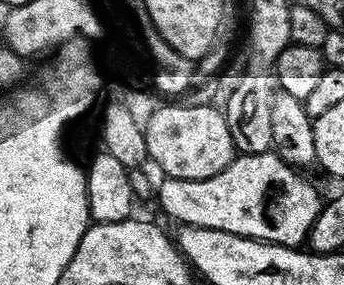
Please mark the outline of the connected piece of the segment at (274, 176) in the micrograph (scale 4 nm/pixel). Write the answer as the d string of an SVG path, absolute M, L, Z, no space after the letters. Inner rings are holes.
M275 152L237 155L218 174L201 180L161 179L158 184L160 208L176 220L177 225L189 224L199 228L213 228L239 236L249 236L251 240L267 240L269 244L281 244L287 248L300 248L307 241L308 232L320 214L322 199L320 192L307 180L301 169L294 168Z

